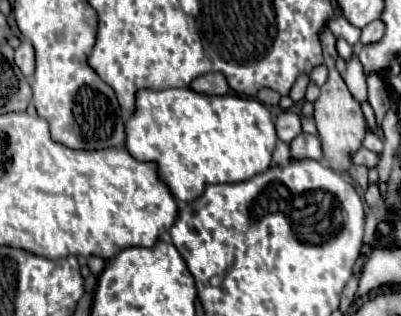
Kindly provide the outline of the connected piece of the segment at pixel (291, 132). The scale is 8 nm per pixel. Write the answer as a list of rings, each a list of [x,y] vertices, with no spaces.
[[[284,110],[276,120],[276,130],[278,130],[278,138],[284,140],[284,142],[290,142],[292,138],[296,138],[302,130],[298,114],[294,114],[290,110]]]

